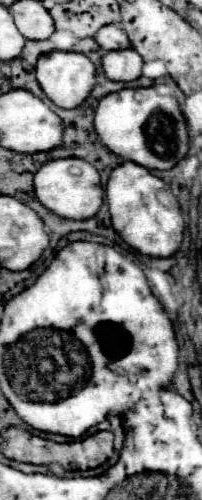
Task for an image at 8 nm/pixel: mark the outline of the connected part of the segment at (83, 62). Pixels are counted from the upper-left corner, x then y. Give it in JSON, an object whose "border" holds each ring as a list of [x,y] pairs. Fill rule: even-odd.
{"border":[[[49,52],[37,60],[35,76],[47,98],[59,108],[77,108],[91,94],[95,86],[95,66],[79,52]]]}

